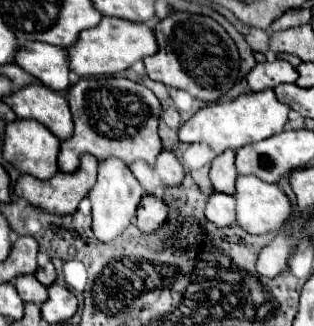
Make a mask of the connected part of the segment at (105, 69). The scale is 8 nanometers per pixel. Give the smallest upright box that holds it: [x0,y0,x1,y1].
[66,17,158,77]

